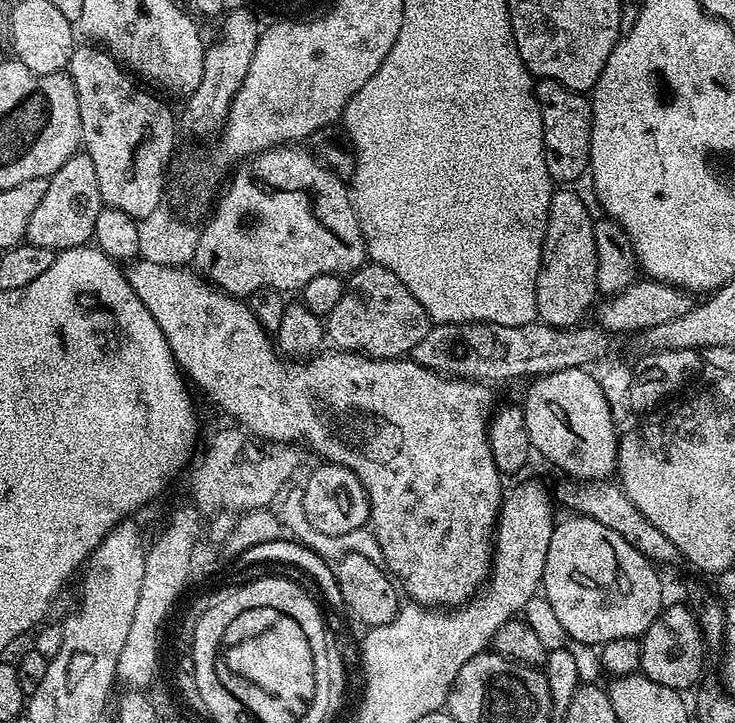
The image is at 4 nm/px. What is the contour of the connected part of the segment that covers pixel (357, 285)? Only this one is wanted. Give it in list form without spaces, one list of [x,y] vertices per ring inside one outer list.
[[[371,262],[351,273],[344,285],[342,299],[338,306],[326,318],[326,336],[331,347],[342,352],[360,352],[363,356],[372,356],[375,360],[395,360],[407,357],[426,338],[432,328],[432,319],[426,314],[422,302],[410,294],[410,290],[390,270]]]

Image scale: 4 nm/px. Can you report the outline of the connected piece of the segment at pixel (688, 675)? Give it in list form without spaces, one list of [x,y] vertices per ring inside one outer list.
[[[669,603],[660,613],[660,617],[654,621],[644,632],[640,640],[640,672],[650,677],[654,682],[663,684],[663,686],[674,687],[679,690],[686,688],[695,689],[701,683],[702,676],[700,671],[704,668],[704,654],[706,647],[703,635],[700,633],[699,622],[696,621],[695,614],[687,603],[681,604]]]

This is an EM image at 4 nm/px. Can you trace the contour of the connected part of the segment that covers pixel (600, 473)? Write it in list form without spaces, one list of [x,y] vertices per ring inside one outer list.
[[[588,368],[558,370],[549,376],[542,376],[531,381],[528,393],[522,399],[526,434],[532,443],[533,453],[545,456],[556,468],[564,471],[565,477],[578,480],[603,480],[611,477],[616,470],[616,446],[618,443],[617,421],[612,419],[612,411],[602,394],[602,386],[595,375],[591,376]]]

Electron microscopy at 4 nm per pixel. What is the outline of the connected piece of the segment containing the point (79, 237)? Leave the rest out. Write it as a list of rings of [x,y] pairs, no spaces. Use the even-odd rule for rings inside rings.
[[[78,150],[62,166],[62,170],[47,177],[46,195],[38,202],[38,210],[30,214],[30,224],[26,226],[27,243],[34,246],[46,246],[50,251],[58,253],[66,248],[81,249],[94,237],[94,222],[98,222],[98,214],[102,207],[98,174],[94,171],[94,162],[90,162],[87,152]]]

